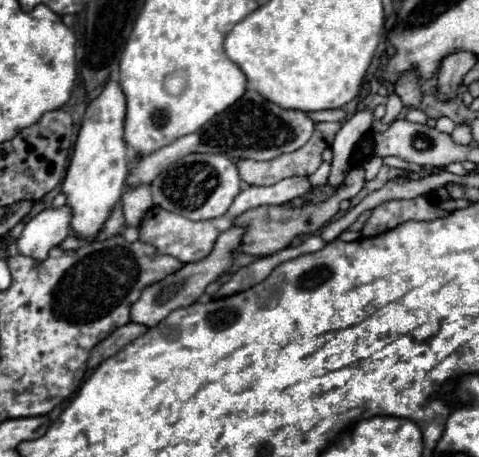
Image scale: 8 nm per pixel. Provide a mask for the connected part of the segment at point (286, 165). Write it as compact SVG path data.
M318 122L316 124L316 130L314 130L314 136L302 148L298 148L298 152L290 152L286 156L278 156L278 158L268 160L268 162L240 160L238 162L240 176L242 176L244 182L248 182L252 186L272 186L272 184L280 182L284 178L290 178L290 176L310 176L322 164L322 152L332 146L332 140L334 140L334 136L336 136L338 130L340 130L340 124L338 122Z

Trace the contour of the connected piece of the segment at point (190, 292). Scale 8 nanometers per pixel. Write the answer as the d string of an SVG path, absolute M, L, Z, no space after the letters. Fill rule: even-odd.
M230 228L226 232L222 232L222 236L218 236L214 250L210 252L210 256L206 256L204 260L198 262L190 262L184 264L182 270L178 270L174 276L166 276L164 280L144 288L140 300L134 304L132 308L132 322L138 324L146 324L150 328L154 328L158 322L162 322L170 312L178 310L178 308L186 308L190 304L194 304L206 290L206 286L210 282L214 282L224 270L230 268L232 264L232 252L234 252L234 244L238 244L238 240L242 238L242 232L238 232L238 228Z

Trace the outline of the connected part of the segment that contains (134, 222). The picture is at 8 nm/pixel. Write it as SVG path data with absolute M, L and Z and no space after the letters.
M136 188L134 192L122 194L122 204L124 204L124 216L126 216L126 226L138 226L146 210L152 208L152 196L150 188Z

